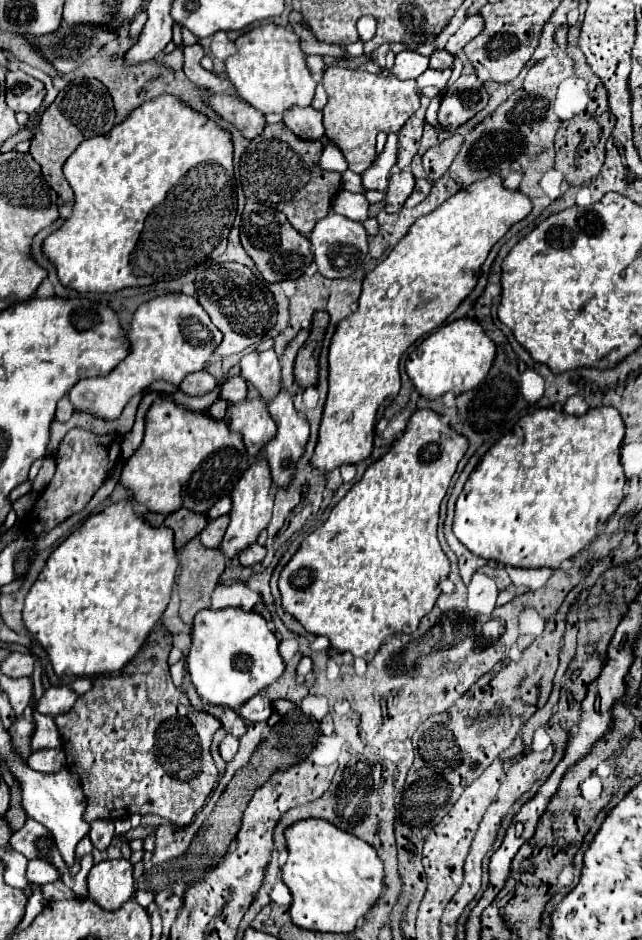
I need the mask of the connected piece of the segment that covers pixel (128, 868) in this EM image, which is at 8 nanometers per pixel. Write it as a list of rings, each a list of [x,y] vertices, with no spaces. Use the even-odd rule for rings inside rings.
[[[124,858],[102,860],[88,872],[88,896],[104,910],[116,910],[134,896],[132,864]]]

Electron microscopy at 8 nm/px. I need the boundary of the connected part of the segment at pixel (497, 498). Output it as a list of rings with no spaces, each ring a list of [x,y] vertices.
[[[538,408],[522,416],[514,430],[502,436],[482,456],[480,464],[466,480],[454,514],[454,536],[486,560],[518,568],[558,568],[562,560],[574,558],[598,534],[598,524],[606,522],[624,498],[626,476],[620,464],[620,444],[624,424],[616,408],[592,408],[582,416],[572,416],[554,408]]]

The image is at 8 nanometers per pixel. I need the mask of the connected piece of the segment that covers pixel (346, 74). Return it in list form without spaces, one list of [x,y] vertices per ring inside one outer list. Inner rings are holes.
[[[330,66],[324,70],[322,86],[328,94],[328,104],[322,110],[326,136],[342,150],[348,168],[358,174],[376,158],[376,136],[380,132],[400,132],[404,122],[420,108],[416,80],[398,80],[394,74],[380,78],[364,70]]]

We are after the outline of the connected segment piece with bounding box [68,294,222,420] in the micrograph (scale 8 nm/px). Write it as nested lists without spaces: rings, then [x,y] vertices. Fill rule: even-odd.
[[[164,294],[140,304],[134,312],[130,326],[126,328],[130,340],[130,352],[112,372],[96,378],[80,380],[70,392],[70,402],[76,410],[86,410],[108,420],[122,414],[128,400],[144,392],[156,380],[168,380],[180,384],[186,374],[204,368],[212,350],[220,344],[222,332],[212,324],[206,310],[194,296],[186,294]]]

